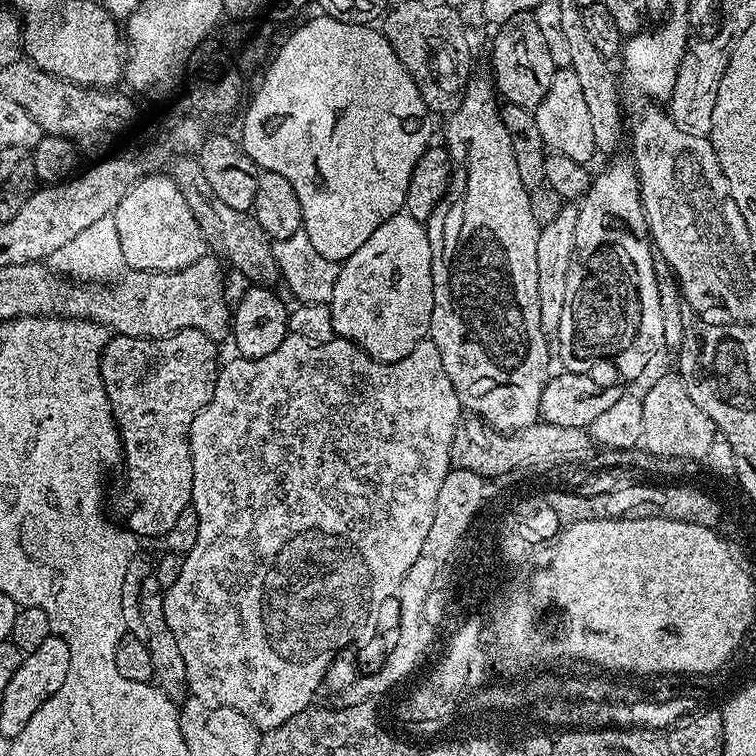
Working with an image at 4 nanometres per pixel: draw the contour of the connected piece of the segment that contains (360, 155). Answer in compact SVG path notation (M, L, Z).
M319 14L313 20L305 22L301 28L296 28L284 40L284 45L276 52L276 57L272 60L272 65L264 72L264 81L256 88L256 93L252 96L252 101L248 104L248 109L244 112L244 121L240 124L240 136L238 143L244 149L250 159L252 159L257 169L282 174L290 186L294 186L294 194L298 194L298 206L302 206L304 215L303 230L318 252L330 262L343 262L354 254L370 234L374 234L377 224L386 222L397 212L401 211L406 198L406 190L410 184L410 174L418 162L418 158L433 143L432 124L428 104L418 94L418 86L414 86L414 78L402 66L398 54L390 46L390 42L384 37L383 31L366 24L353 24L347 20L342 20L327 14Z

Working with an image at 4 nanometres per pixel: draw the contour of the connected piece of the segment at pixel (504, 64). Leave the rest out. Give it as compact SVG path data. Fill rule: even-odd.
M532 12L514 14L514 18L499 25L495 32L496 37L492 40L492 76L490 75L495 91L509 104L535 110L542 98L546 98L546 90L550 90L550 82L557 70L535 15Z

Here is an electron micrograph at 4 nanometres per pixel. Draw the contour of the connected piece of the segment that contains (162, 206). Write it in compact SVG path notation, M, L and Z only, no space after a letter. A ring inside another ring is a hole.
M171 175L144 176L115 210L122 258L133 272L177 272L206 255L204 235Z

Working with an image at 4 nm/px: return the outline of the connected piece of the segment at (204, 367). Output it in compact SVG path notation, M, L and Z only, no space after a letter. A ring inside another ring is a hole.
M191 328L190 330L178 330L174 334L163 336L157 340L147 340L141 336L121 336L116 334L109 339L108 345L104 347L104 353L100 356L102 382L104 383L106 394L108 395L108 401L112 407L112 416L116 419L116 426L120 430L122 468L128 471L128 485L124 488L124 504L128 507L128 521L126 521L126 527L128 531L133 532L137 538L144 538L144 536L156 536L156 538L164 537L166 530L171 530L174 527L174 522L180 517L182 510L189 508L192 503L194 462L190 454L190 426L194 422L198 410L202 406L206 406L206 402L210 402L210 398L214 394L216 374L218 371L218 363L216 364L216 348L218 348L217 341L211 340L202 330Z

